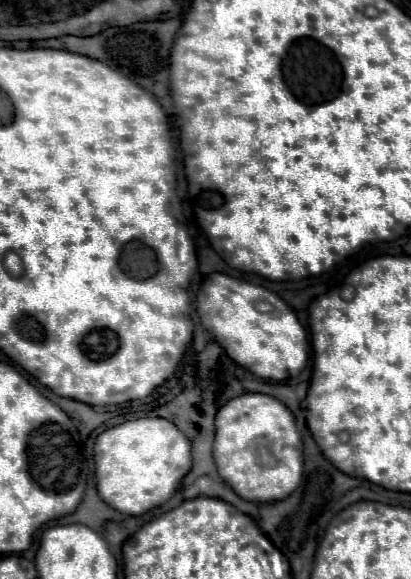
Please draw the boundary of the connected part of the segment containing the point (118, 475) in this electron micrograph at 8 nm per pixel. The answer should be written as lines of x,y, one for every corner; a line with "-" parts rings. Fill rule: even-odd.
139,418
101,432
95,440
99,498
127,516
141,516
165,504
191,468
191,442
165,418

